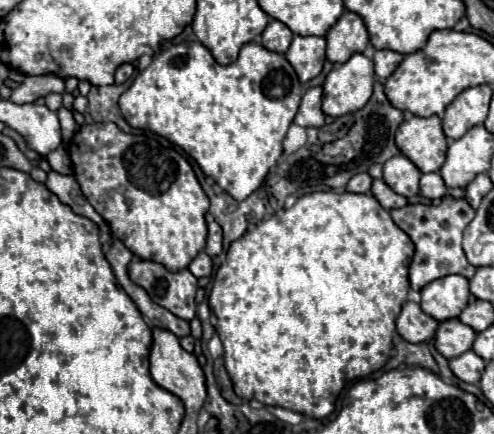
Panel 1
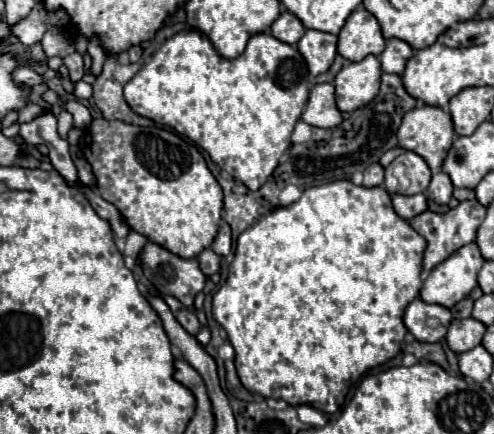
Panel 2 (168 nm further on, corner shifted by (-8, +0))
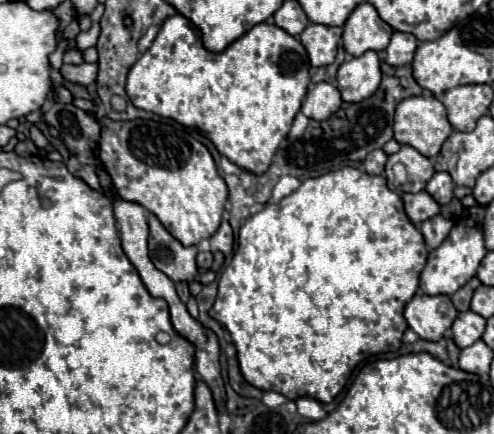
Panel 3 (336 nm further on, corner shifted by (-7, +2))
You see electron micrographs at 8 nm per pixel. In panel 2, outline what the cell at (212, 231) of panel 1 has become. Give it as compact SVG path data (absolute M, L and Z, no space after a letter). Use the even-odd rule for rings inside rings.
M222 220L220 222L220 230L218 236L214 238L212 246L210 246L218 256L228 256L232 252L232 234L230 234L230 226Z

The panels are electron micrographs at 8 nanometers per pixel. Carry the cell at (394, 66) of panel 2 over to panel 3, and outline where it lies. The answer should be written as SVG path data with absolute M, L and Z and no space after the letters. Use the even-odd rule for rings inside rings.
M393 32L391 44L385 50L385 62L389 66L405 66L405 64L411 64L415 50L417 50L417 38L413 34Z

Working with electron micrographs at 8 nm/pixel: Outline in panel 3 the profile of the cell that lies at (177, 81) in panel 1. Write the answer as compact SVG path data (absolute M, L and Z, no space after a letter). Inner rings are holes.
M181 14L165 20L151 48L131 66L125 86L127 96L141 110L199 130L199 134L211 140L211 144L239 168L257 176L265 174L281 140L289 134L293 118L307 92L307 52L297 38L289 36L275 24L263 22L235 40L225 52L215 54L205 50L199 32L191 26L193 24Z

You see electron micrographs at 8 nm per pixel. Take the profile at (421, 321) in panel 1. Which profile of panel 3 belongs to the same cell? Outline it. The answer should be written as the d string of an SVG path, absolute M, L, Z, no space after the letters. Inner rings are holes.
M415 294L405 306L405 320L413 332L423 340L437 342L451 328L457 318L457 310L449 296L425 296Z

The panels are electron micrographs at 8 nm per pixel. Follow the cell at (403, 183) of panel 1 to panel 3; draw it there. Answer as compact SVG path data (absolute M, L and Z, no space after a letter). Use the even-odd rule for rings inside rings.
M401 146L401 150L397 154L391 154L385 165L385 177L388 187L392 190L401 190L402 193L417 193L425 190L427 180L435 174L433 162L429 158L425 158L421 152L417 152L411 146Z

